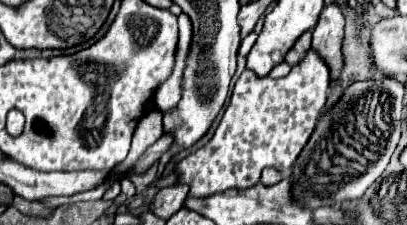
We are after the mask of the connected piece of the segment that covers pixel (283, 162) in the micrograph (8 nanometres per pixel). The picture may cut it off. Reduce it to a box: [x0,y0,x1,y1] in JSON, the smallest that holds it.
[178,50,328,198]

